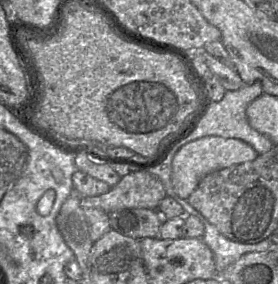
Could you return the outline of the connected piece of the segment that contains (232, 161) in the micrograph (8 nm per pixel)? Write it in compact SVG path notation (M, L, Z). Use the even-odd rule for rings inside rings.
M205 136L182 146L172 160L171 182L175 193L187 200L207 174L230 166L253 161L259 154L248 143L236 138Z

